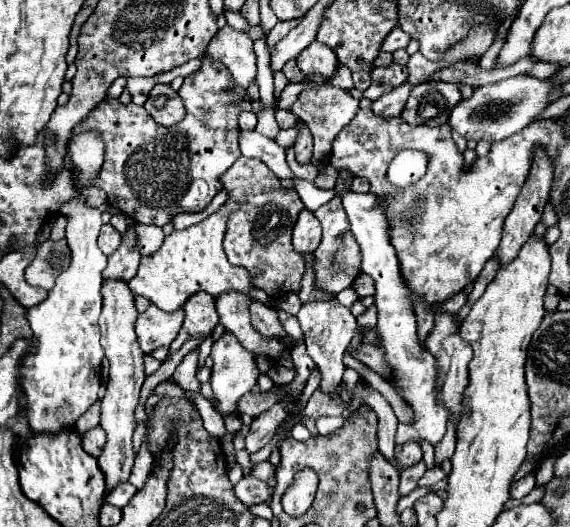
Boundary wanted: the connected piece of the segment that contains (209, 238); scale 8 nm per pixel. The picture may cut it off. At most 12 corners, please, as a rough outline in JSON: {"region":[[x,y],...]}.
{"region":[[228,200],[142,256],[128,282],[164,312],[196,292],[240,292],[252,324],[292,346],[276,310],[250,296],[248,270],[222,248]]}

